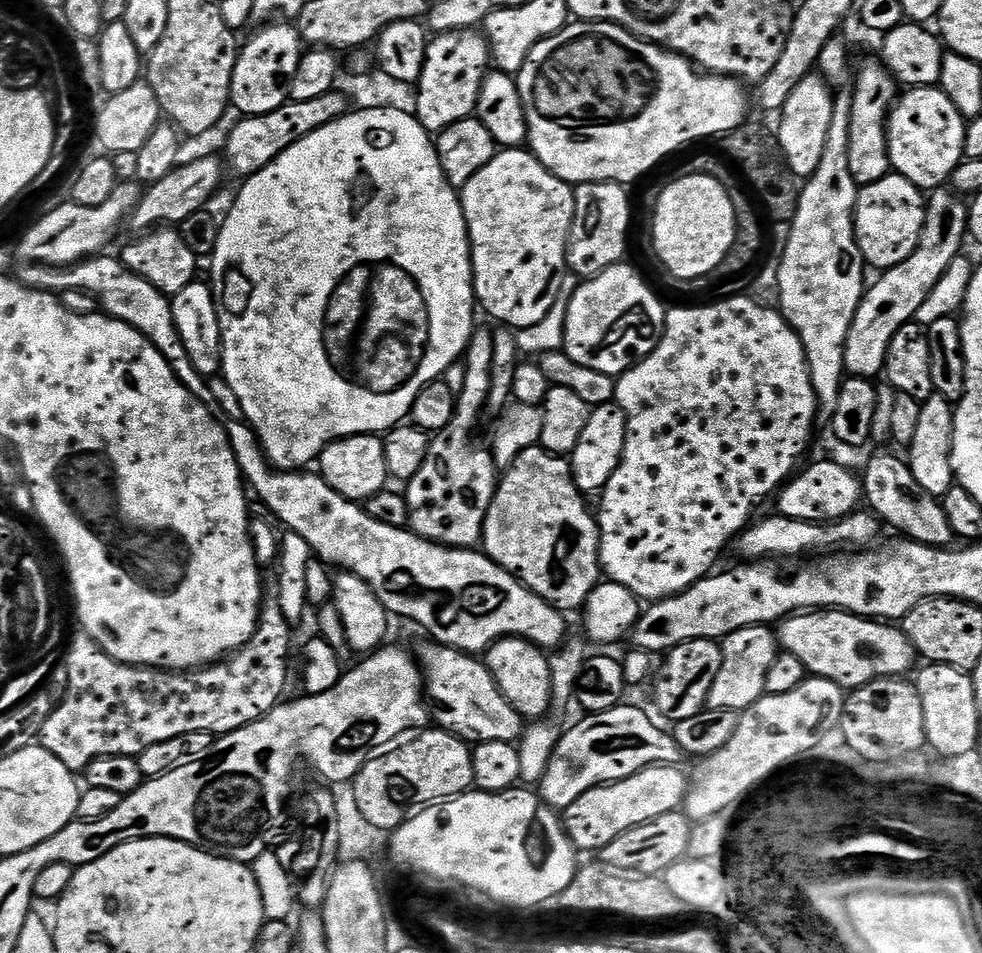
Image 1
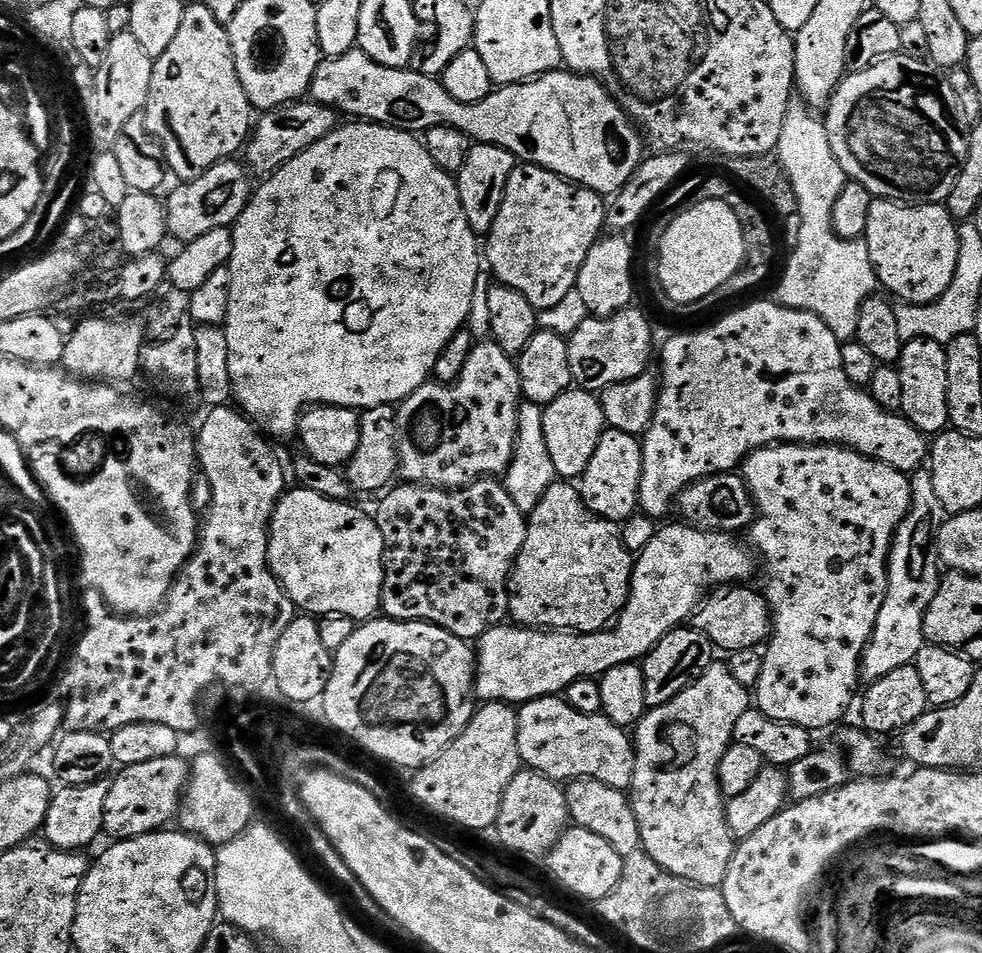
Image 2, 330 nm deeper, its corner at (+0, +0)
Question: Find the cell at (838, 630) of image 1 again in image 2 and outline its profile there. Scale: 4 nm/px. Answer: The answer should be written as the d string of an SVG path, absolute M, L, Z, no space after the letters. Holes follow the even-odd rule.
M725 586L715 589L701 603L694 616L694 627L710 638L713 649L731 654L747 648L759 649L772 635L772 610L768 601L752 586ZM712 596L712 597L711 597Z

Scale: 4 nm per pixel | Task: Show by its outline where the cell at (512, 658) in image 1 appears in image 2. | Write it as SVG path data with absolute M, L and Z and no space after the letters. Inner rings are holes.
M543 696L519 705L518 750L531 771L541 772L557 782L597 780L606 786L631 789L636 750L634 740L602 714L582 714L560 696Z

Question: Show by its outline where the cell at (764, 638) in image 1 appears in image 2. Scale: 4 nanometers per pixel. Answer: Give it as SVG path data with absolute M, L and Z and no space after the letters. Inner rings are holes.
M714 662L706 674L682 690L678 698L657 708L649 708L634 729L636 761L630 799L640 831L640 847L650 858L654 858L654 862L658 862L658 866L679 880L689 880L707 888L720 888L726 878L734 851L734 837L726 822L726 797L720 788L720 763L728 747L734 743L734 725L742 714L746 714L749 706L749 689L734 679L727 663Z

